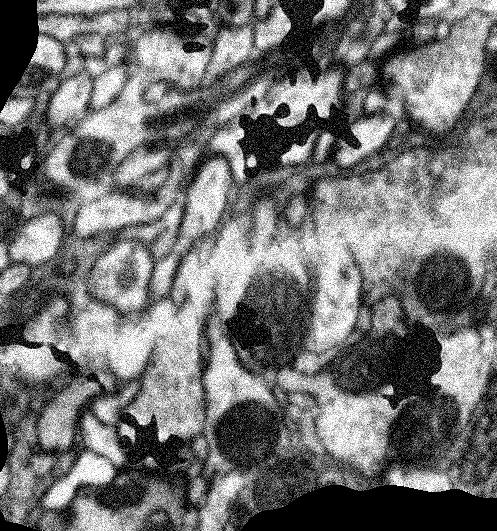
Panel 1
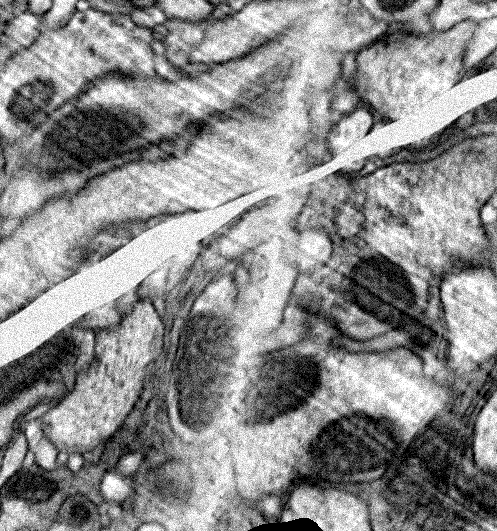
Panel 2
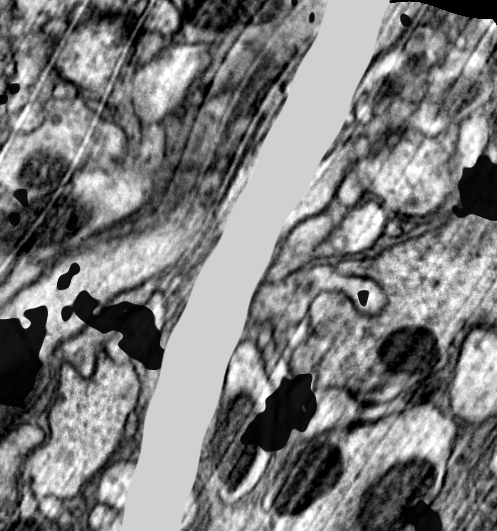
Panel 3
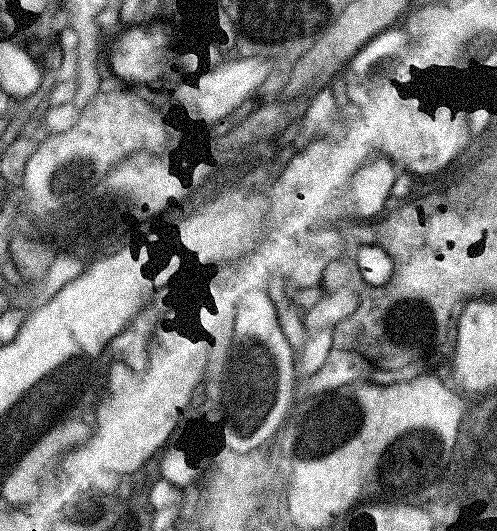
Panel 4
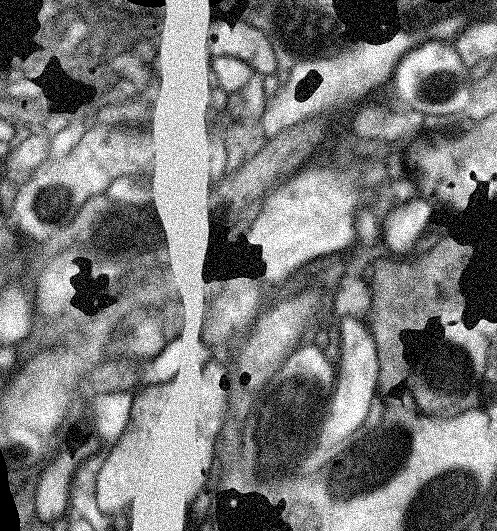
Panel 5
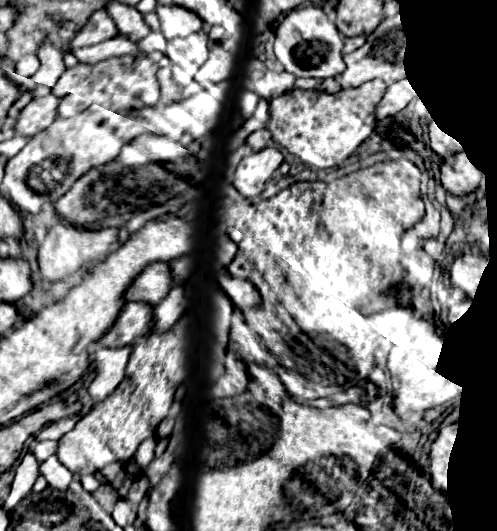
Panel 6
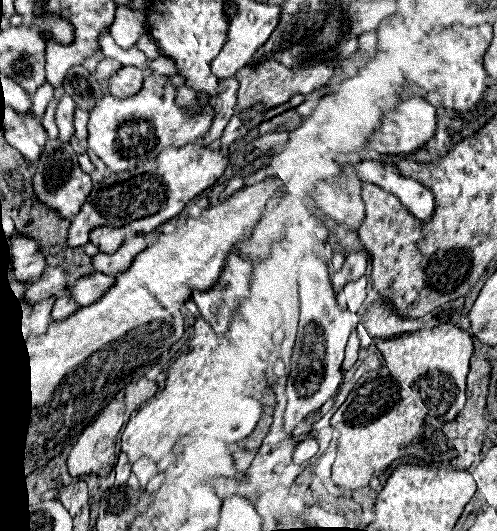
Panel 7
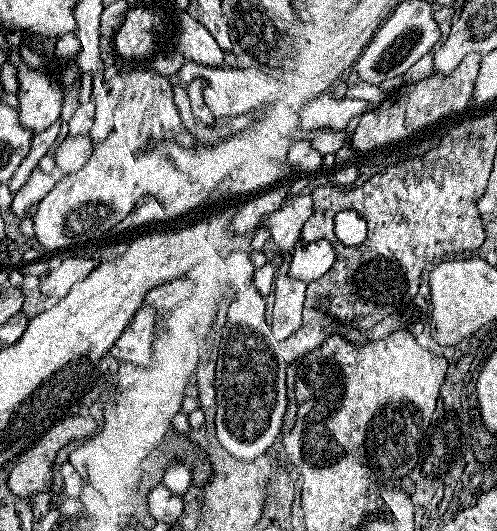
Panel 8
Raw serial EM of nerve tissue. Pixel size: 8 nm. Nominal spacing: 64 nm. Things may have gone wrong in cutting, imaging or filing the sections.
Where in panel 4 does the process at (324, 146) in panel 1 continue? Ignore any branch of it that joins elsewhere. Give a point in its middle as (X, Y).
(307, 176)

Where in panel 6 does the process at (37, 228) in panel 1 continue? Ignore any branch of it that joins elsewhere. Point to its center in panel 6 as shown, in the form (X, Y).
(13, 278)

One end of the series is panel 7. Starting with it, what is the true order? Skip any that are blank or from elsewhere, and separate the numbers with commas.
7, 3, 4, 8, 2, 6, 5, 1

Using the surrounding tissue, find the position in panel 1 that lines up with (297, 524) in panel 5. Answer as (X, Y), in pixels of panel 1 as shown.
(297, 413)

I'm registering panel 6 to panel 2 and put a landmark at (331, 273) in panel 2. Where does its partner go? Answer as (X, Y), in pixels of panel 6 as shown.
(266, 333)

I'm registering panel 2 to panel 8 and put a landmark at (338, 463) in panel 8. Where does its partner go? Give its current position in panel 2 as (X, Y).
(272, 423)

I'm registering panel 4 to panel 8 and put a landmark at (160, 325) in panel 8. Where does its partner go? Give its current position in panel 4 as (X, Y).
(151, 327)

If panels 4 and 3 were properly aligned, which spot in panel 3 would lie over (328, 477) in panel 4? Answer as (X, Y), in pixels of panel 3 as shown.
(303, 530)

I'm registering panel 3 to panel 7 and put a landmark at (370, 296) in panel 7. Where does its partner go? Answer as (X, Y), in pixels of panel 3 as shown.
(320, 389)

